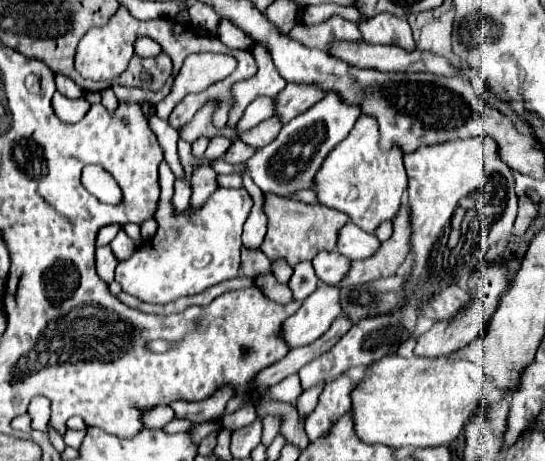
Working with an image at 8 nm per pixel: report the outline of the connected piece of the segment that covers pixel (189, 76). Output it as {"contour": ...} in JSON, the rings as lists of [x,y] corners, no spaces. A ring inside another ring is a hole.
{"contour":[[[211,53],[189,55],[185,59],[179,75],[175,77],[173,91],[169,93],[169,97],[165,101],[161,101],[155,107],[155,115],[161,117],[163,121],[167,121],[167,117],[169,117],[173,105],[177,105],[177,101],[181,101],[189,93],[203,91],[205,87],[217,83],[219,79],[225,79],[231,71],[235,70],[236,66],[237,62],[232,56],[219,58]]]}

